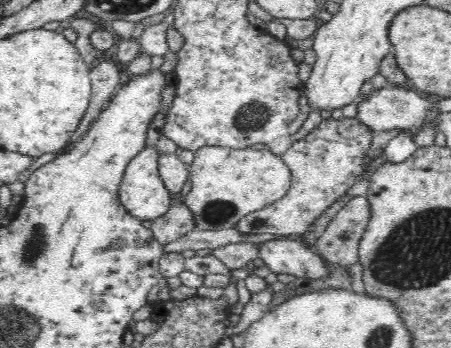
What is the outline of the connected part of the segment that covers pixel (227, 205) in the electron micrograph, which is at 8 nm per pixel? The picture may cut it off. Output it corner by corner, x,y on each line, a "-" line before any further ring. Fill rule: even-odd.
204,145
194,152
189,164
190,184
180,201
191,212
195,228
224,230
232,228
241,216
280,200
289,187
289,170
282,159
268,149
235,149

